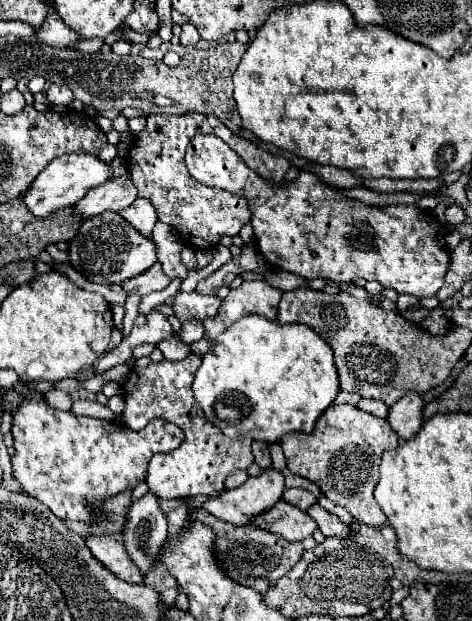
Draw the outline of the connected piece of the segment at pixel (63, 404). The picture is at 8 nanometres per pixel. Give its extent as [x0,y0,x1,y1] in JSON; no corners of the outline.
[42,390,72,410]

